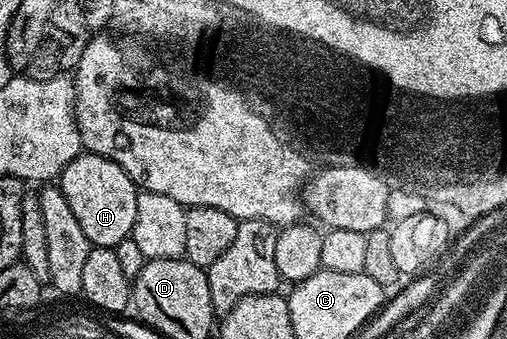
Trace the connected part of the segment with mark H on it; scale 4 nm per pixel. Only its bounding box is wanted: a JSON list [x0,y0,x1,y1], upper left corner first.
[58,151,138,249]

